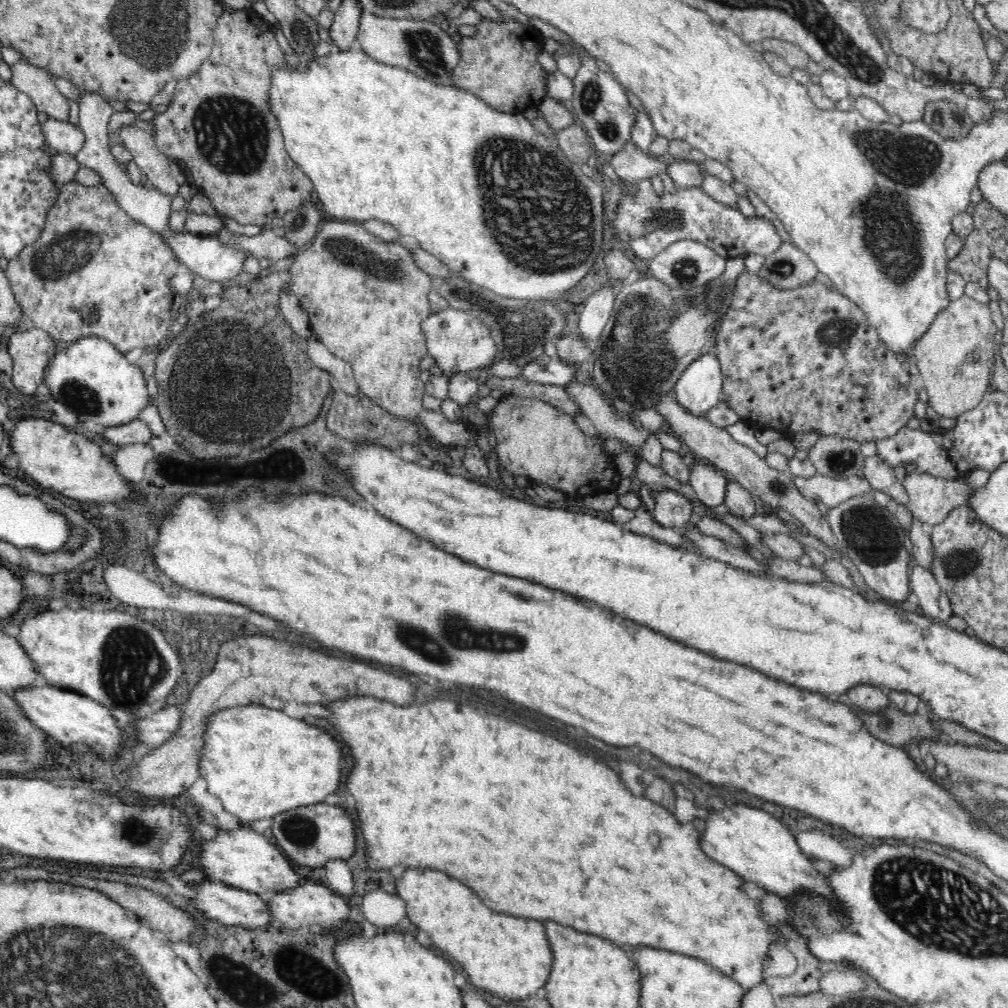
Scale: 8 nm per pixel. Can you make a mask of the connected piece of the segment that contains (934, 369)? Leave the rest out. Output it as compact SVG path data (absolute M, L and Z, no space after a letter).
M964 295L950 301L938 314L929 331L916 341L911 354L924 380L929 404L936 414L957 418L963 412L973 409L984 398L996 359L996 331L991 308Z

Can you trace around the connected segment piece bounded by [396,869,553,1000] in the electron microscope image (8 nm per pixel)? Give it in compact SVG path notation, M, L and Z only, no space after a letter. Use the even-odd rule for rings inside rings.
M406 869L396 882L396 890L406 901L411 922L422 928L438 948L462 964L476 988L514 1000L528 998L546 984L552 971L553 951L540 922L492 912L468 886L438 870Z

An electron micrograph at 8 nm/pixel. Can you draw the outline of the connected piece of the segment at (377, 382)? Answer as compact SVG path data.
M333 219L324 223L321 228L318 228L318 232L315 233L313 240L302 248L301 252L296 254L294 262L289 267L289 272L291 273L293 293L298 297L301 307L305 310L307 322L313 332L313 337L322 341L322 344L326 345L332 354L350 363L359 390L364 392L367 398L374 400L376 404L397 417L406 417L410 421L415 420L423 409L422 396L424 396L424 391L426 391L425 383L420 379L420 362L426 356L426 346L423 346L423 336L421 336L419 326L420 322L424 320L423 318L431 314L430 303L427 302L431 284L430 274L422 271L422 266L416 265L410 249L404 248L397 240L382 240L375 234L368 232L368 229L364 228L364 225L360 226L360 224L347 223L346 220Z

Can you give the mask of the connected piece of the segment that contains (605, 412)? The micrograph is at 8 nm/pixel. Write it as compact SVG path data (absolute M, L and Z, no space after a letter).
M568 381L564 387L573 402L592 421L598 437L617 438L624 447L640 452L649 436L648 430L636 429L627 418L617 418L616 410L602 398L592 382L585 384Z

